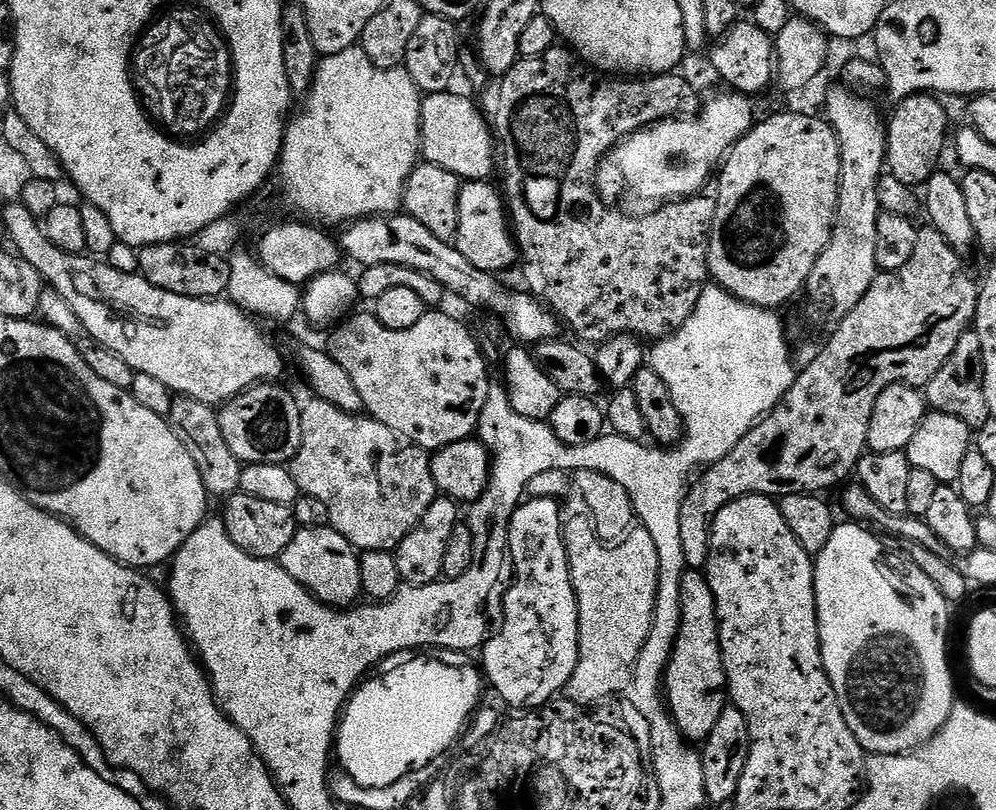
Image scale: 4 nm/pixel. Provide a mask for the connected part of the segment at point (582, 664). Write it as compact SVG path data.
M579 515L562 524L563 555L570 566L580 627L578 666L574 666L566 696L573 705L588 706L584 704L596 704L632 683L632 670L656 609L658 552L643 526L633 527L623 540L609 546L597 538L587 515Z

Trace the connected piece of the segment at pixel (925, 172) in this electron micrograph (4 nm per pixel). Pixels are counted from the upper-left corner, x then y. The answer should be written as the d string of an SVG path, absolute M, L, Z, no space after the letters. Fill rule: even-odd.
M916 93L899 101L892 118L887 121L887 158L889 173L911 188L926 184L937 169L948 132L948 114L933 93Z

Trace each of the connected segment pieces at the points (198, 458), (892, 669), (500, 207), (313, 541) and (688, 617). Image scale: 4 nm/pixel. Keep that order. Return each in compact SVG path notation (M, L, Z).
M176 396L170 406L167 421L172 425L174 434L190 450L190 458L194 458L194 466L198 466L198 474L202 478L202 486L209 497L227 498L240 491L239 458L232 454L230 446L226 446L226 438L222 438L222 426L217 409L210 404L203 404L189 396Z
M856 522L837 523L836 529L830 534L830 542L826 542L824 549L814 558L814 590L816 591L816 617L820 631L820 653L826 674L834 686L834 694L838 698L838 706L842 710L842 718L846 718L846 726L858 738L865 753L878 756L893 756L903 752L912 752L920 748L928 740L940 732L940 727L948 721L952 713L954 699L952 700L952 668L948 665L948 632L940 628L940 620L932 612L923 612L916 604L911 604L894 585L888 581L886 573L880 569L876 559L880 556L880 544L867 532L867 527Z
M469 180L467 182L461 183L460 186L460 197L458 198L458 230L456 231L456 239L454 241L456 249L462 253L462 255L469 260L473 266L478 266L478 270L486 270L487 272L493 274L504 274L504 271L511 266L512 263L517 263L518 260L518 245L514 239L513 229L510 227L510 216L506 211L505 201L502 199L501 193L496 192L491 188L491 183L488 180Z
M331 526L300 528L290 546L286 546L284 553L278 557L278 563L286 570L286 574L290 574L290 578L294 578L294 582L298 582L329 608L347 610L361 599L362 570L357 549Z
M700 570L685 571L684 577L680 579L680 625L674 650L662 677L666 707L685 740L707 740L710 730L714 730L714 722L718 722L718 714L722 714L726 706L727 687L728 679L720 653L716 603L708 585L708 577Z

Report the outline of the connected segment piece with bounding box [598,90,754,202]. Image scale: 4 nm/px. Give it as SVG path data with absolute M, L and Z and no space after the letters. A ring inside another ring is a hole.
M724 90L721 96L705 104L703 101L695 114L660 120L633 132L604 157L598 173L600 195L612 198L628 191L640 200L660 200L656 202L675 202L697 195L711 176L713 179L732 147L754 127L748 100L747 95Z

